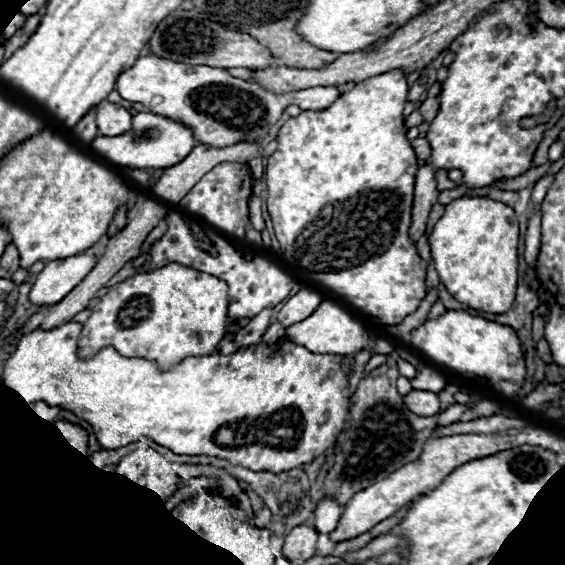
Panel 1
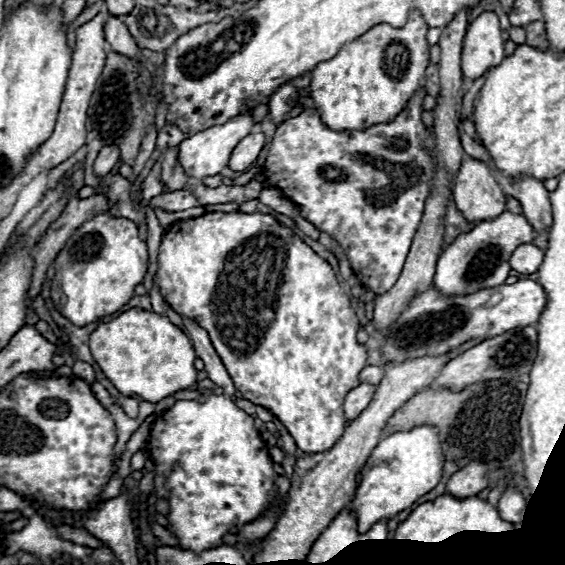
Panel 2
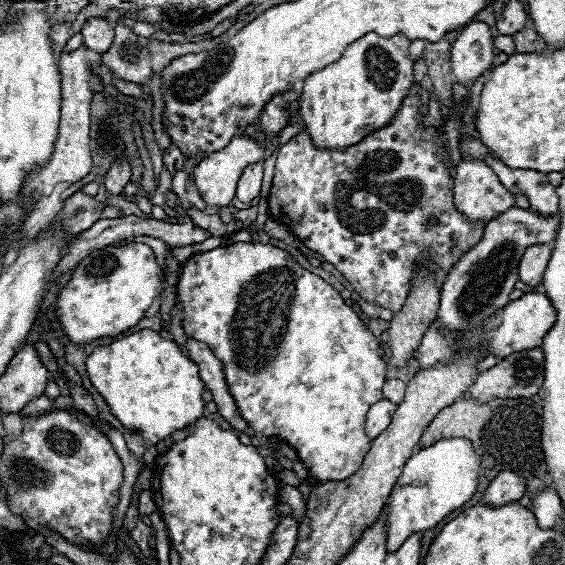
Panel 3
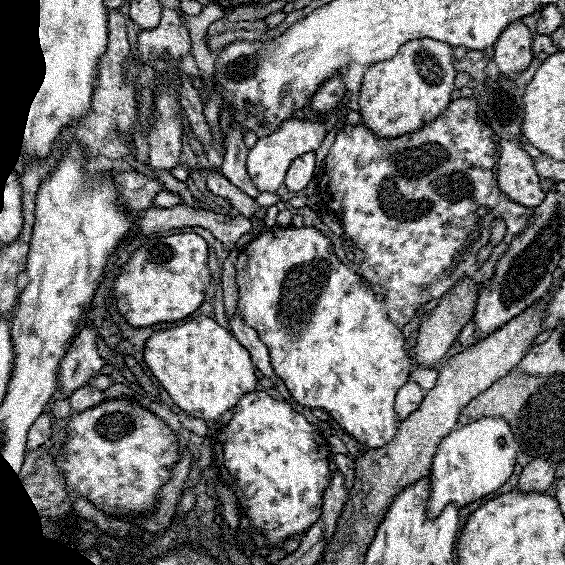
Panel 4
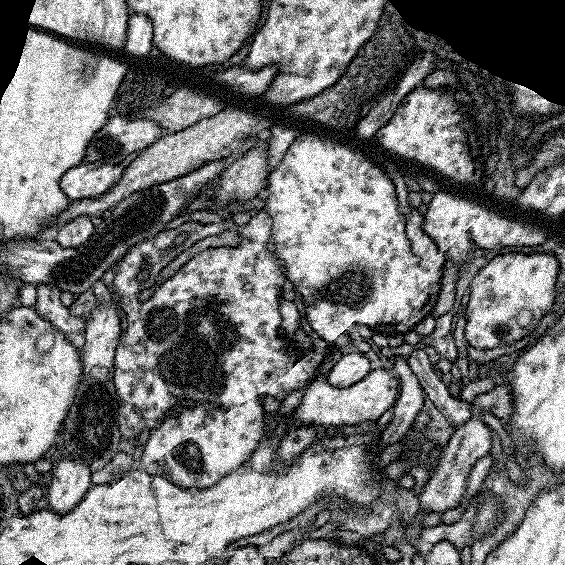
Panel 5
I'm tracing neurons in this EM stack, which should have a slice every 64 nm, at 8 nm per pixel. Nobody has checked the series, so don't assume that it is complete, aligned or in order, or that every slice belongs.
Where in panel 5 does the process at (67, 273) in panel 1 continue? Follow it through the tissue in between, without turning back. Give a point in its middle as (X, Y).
(68, 483)

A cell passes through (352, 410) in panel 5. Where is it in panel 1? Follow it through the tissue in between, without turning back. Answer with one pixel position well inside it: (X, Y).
(336, 324)

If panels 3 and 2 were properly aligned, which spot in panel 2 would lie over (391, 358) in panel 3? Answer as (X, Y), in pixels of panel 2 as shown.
(369, 343)

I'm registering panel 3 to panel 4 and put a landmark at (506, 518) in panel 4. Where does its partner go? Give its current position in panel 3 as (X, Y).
(479, 527)

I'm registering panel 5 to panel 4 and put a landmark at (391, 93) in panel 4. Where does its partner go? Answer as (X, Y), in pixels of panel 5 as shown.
(230, 428)

